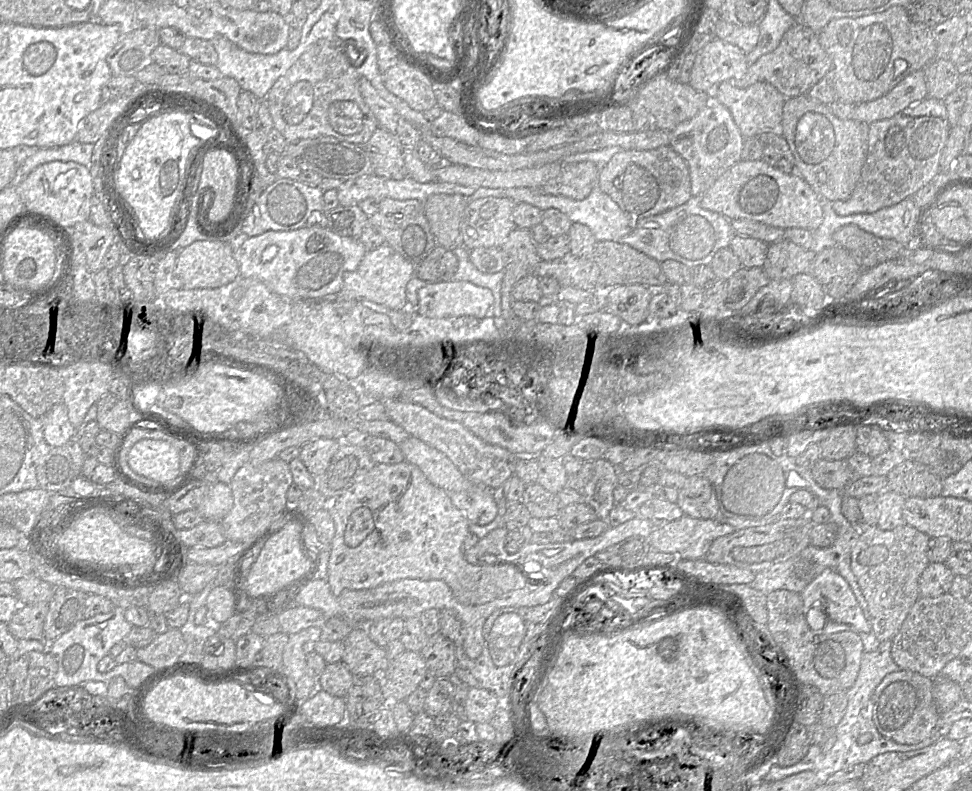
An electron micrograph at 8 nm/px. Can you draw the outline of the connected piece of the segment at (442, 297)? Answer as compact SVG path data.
M450 280L445 282L427 283L418 290L416 311L429 318L448 318L473 316L483 318L492 313L494 297L490 289L475 285L468 281Z

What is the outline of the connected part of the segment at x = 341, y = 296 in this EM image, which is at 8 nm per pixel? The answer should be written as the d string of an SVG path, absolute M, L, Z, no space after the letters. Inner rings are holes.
M383 244L380 247L367 251L364 255L363 259L361 260L360 264L358 265L357 269L354 271L346 272L343 276L343 283L341 290L335 295L333 298L324 298L324 299L334 299L336 301L349 301L353 299L366 299L368 301L372 301L376 304L383 305L389 309L392 310L406 310L407 308L407 298L406 298L406 286L408 282L411 280L411 278L415 275L415 265L412 264L410 261L405 259L402 255L400 255L398 252L396 252L392 247L390 247L388 244Z

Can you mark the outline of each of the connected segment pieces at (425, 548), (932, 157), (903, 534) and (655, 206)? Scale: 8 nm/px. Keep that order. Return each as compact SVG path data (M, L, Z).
M403 461L396 464L375 464L374 467L367 472L362 478L356 481L350 486L342 495L332 500L328 504L328 512L335 527L335 534L331 543L331 552L328 561L326 581L328 582L330 589L334 595L340 595L344 591L349 590L367 590L376 588L382 584L393 582L402 579L417 579L417 580L442 580L446 582L452 591L454 598L458 603L466 606L478 606L483 605L493 600L505 601L505 605L502 608L507 607L532 607L536 605L542 605L546 603L552 596L553 592L560 585L560 583L567 577L569 577L578 566L580 566L587 558L629 538L629 537L644 537L649 538L653 530L656 528L658 523L651 520L637 516L617 527L608 527L608 529L601 535L595 538L586 538L582 540L573 540L564 543L545 543L538 544L527 542L525 543L518 552L510 554L505 550L505 557L500 559L500 563L489 564L489 565L473 565L468 563L464 558L464 540L469 535L470 522L466 516L459 511L451 502L450 494L443 489L434 486L425 477L423 472L414 464Z
M931 97L908 106L891 118L871 123L867 156L859 181L848 199L832 202L833 210L841 216L874 213L912 197L940 172L940 158L950 128L943 100Z
M904 524L892 530L882 530L877 526L859 527L860 537L851 552L851 570L867 602L872 618L872 631L880 640L892 640L899 632L912 606L920 598L919 578L930 563L927 552L930 537L916 528Z
M670 146L614 154L599 172L598 184L601 191L632 219L663 213L686 203L692 196L688 164Z

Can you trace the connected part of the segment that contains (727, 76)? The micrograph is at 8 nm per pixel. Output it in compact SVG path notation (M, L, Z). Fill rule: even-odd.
M715 38L696 53L688 84L712 93L722 82L741 79L749 67L746 55L739 47Z

